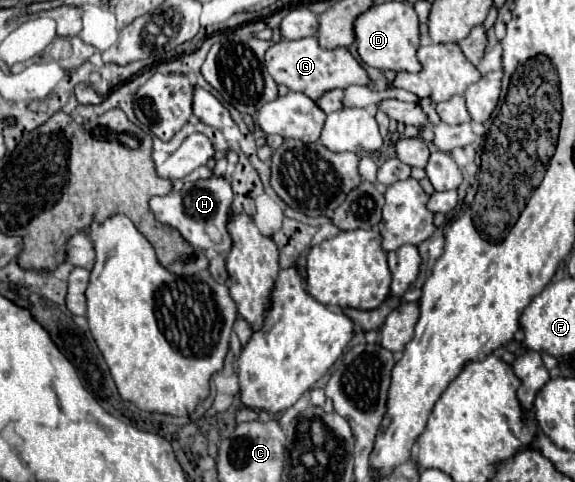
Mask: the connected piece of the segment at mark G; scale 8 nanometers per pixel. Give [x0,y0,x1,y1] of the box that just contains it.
[267,36,373,100]

